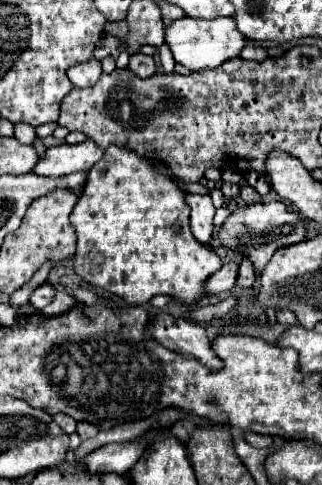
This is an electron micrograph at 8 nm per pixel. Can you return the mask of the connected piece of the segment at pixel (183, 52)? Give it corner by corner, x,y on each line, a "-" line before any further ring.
180,18
166,26
166,44
170,46
174,60
188,70
204,70
216,68
228,58
236,58
246,44
246,38
236,30
234,18
212,18
212,20
198,20
198,18

